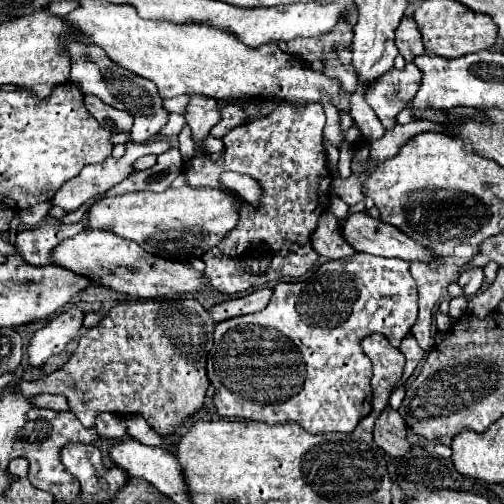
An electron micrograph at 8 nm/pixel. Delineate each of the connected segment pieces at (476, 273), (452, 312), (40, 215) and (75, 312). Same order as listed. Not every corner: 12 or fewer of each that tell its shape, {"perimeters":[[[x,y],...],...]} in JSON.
{"perimeters":[[[481,267],[463,271],[457,283],[467,297],[481,289],[485,279]],[[464,296],[453,298],[449,316],[460,318],[467,309]],[[43,202],[20,211],[20,224],[33,227],[45,218],[50,204]],[[71,307],[29,345],[29,363],[39,367],[63,353],[79,335],[81,309]]]}

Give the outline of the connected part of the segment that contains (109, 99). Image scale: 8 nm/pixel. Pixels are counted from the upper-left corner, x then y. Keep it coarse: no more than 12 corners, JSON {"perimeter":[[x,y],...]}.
{"perimeter":[[71,41],[71,81],[133,113],[131,139],[169,121],[151,81],[111,63],[101,47]]}

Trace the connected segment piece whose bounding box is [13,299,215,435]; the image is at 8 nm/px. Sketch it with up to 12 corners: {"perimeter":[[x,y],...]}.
{"perimeter":[[197,299],[123,301],[21,395],[143,415],[205,399],[215,321]]}

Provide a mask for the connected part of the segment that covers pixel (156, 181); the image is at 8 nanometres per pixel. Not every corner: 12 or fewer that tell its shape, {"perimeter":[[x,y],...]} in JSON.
{"perimeter":[[177,147],[157,155],[101,197],[131,191],[165,191],[183,171]]}

